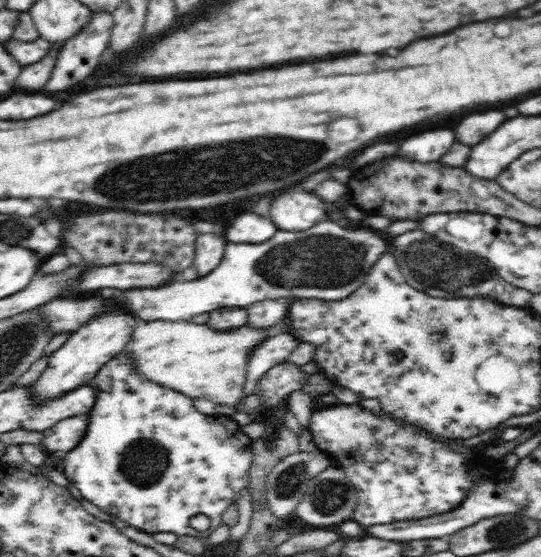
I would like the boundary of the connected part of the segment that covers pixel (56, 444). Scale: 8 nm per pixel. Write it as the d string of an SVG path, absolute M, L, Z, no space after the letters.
M81 414L79 417L69 417L58 421L53 427L43 430L41 446L52 454L55 451L67 453L80 442L85 435L88 423L88 414Z

